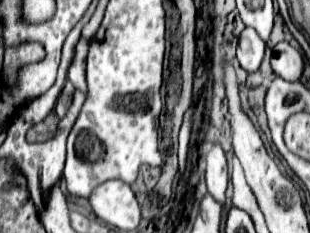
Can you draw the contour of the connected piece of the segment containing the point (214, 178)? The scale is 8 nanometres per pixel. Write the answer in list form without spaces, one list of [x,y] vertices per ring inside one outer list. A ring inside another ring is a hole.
[[[212,145],[206,153],[206,183],[208,183],[208,193],[224,205],[226,201],[226,187],[228,187],[228,163],[224,157],[224,151],[220,145]]]

